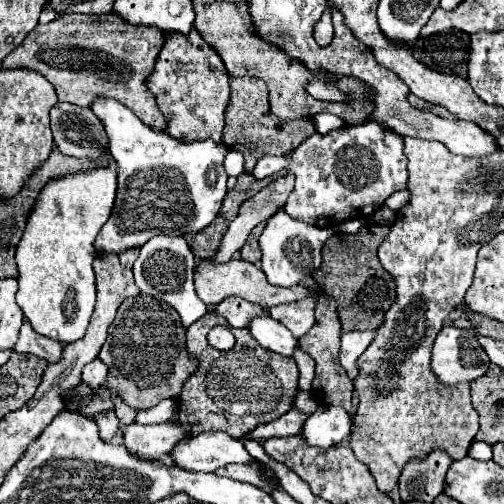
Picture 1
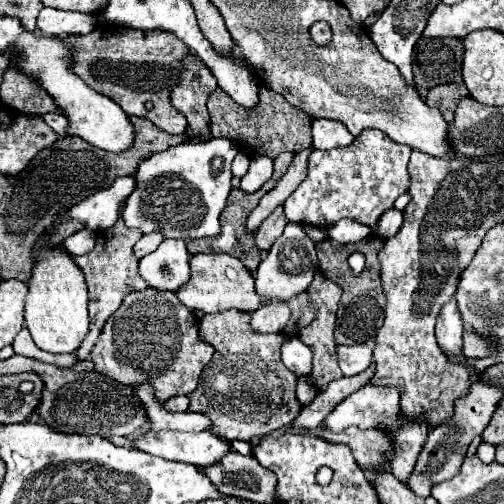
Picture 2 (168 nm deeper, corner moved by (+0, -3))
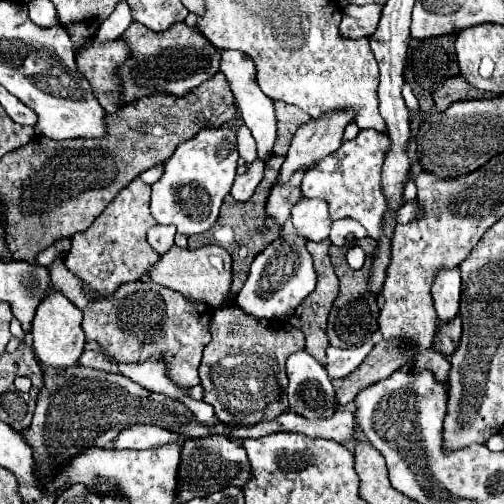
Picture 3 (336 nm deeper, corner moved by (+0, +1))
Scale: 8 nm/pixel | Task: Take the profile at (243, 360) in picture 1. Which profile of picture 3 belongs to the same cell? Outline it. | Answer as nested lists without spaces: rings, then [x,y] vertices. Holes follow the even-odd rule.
[[[239,306],[215,310],[209,330],[213,338],[203,350],[199,378],[205,388],[203,400],[213,404],[215,416],[227,424],[255,424],[259,420],[275,420],[275,416],[283,414],[287,410],[285,360],[305,348],[305,334],[287,320],[251,320],[239,312]]]

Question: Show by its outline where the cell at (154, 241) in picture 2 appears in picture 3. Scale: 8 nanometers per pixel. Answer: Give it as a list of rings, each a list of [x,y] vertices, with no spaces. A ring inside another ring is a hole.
[[[153,226],[147,234],[149,244],[155,248],[157,254],[167,252],[173,246],[173,236],[175,236],[175,226]]]

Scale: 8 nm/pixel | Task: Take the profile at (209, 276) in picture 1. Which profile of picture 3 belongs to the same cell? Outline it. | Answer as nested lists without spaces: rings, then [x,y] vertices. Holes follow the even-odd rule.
[[[171,246],[149,268],[147,276],[155,284],[167,286],[171,290],[177,290],[177,292],[189,296],[189,300],[201,300],[201,302],[211,304],[213,308],[219,308],[221,302],[227,298],[227,292],[231,286],[231,256],[221,246],[201,246],[197,250]]]

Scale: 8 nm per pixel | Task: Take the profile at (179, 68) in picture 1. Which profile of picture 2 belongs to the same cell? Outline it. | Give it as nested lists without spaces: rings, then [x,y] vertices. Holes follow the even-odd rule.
[[[189,54],[181,60],[179,80],[171,90],[171,106],[187,118],[187,136],[191,140],[207,140],[211,134],[211,120],[207,98],[217,88],[213,72],[201,58]]]

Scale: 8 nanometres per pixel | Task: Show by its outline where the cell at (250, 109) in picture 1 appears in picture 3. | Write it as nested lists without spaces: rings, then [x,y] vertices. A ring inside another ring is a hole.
[[[275,102],[275,110],[277,110],[277,142],[275,142],[275,154],[285,156],[291,144],[291,138],[295,134],[295,130],[305,124],[311,116],[307,116],[301,108],[289,106],[285,102]]]

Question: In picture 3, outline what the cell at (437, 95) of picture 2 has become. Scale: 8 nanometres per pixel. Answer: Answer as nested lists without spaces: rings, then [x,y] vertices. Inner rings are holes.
[[[453,76],[451,80],[447,80],[433,96],[435,100],[435,106],[439,112],[447,110],[453,102],[459,102],[459,100],[473,100],[473,98],[495,98],[497,94],[493,92],[483,92],[483,90],[477,90],[473,88],[463,76]]]

